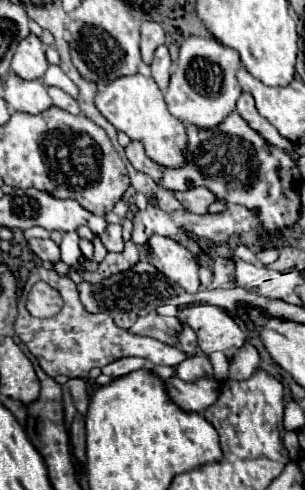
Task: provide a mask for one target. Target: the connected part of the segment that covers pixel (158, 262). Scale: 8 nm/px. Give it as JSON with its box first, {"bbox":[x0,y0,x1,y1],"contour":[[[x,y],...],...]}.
{"bbox":[148,235,198,293],"contour":[[[154,235],[148,243],[148,261],[168,279],[180,283],[188,293],[198,291],[198,263],[192,259],[190,251],[174,239]]]}

